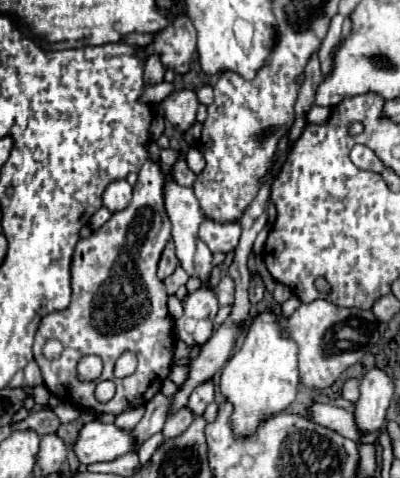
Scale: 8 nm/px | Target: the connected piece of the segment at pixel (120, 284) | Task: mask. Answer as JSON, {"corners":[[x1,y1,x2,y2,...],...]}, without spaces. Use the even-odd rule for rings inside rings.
{"corners":[[147,159,133,187,131,205,121,213,113,213,101,229,77,243,77,253,73,253,73,299,69,307,45,317,37,329,33,345,35,361,41,367,45,387,65,403,119,415,155,397,169,375,175,343,171,335,173,319,167,311,165,285,157,279,161,249,171,239,171,221,165,211,165,183,161,165],[53,340,58,340,63,349,55,359,49,359,41,349],[125,351,137,355,139,371,117,379,113,367],[85,355,101,357,101,379,111,379,117,385,117,393,109,403,95,399,93,383,79,381,77,363]]}

